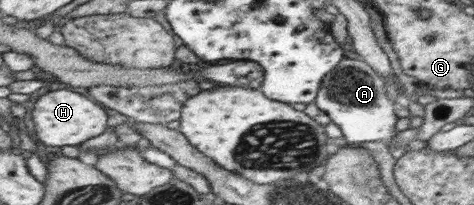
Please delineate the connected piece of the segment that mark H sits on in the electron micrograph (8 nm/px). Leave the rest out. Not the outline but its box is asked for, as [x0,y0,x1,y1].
[32,89,114,147]

